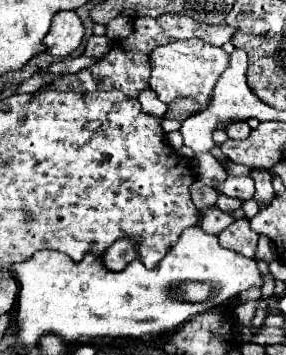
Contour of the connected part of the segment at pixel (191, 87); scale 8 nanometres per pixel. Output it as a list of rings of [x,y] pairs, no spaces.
[[[173,40],[171,44],[159,46],[151,52],[151,90],[157,92],[159,100],[165,104],[173,104],[181,98],[193,98],[199,108],[207,108],[211,104],[211,92],[215,88],[215,80],[227,70],[229,54],[223,48],[215,48],[205,44],[203,40]]]

